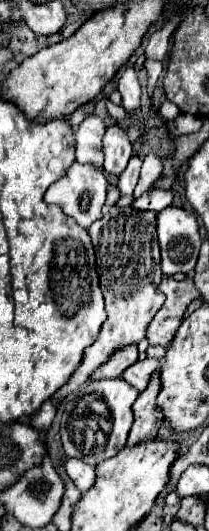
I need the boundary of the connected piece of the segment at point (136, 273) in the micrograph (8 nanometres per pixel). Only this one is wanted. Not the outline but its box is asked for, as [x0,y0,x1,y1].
[51,206,165,406]

